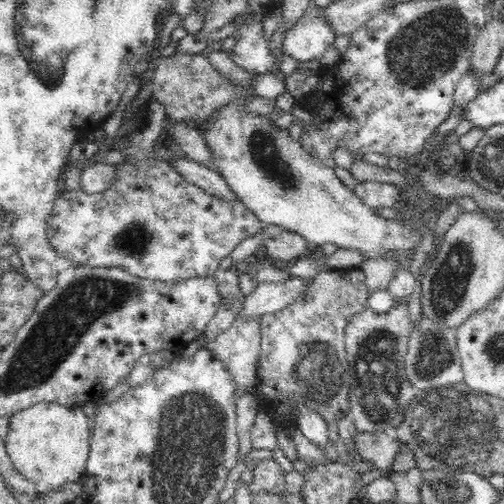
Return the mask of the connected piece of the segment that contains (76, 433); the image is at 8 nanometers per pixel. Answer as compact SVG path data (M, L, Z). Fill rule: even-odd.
M38 403L15 412L9 418L5 445L14 469L31 482L46 482L52 492L81 480L87 471L91 433L81 406Z

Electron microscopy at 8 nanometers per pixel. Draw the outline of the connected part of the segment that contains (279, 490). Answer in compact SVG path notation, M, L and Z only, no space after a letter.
M273 457L258 463L254 470L254 478L250 482L250 493L273 493L282 495L286 491L283 470Z

